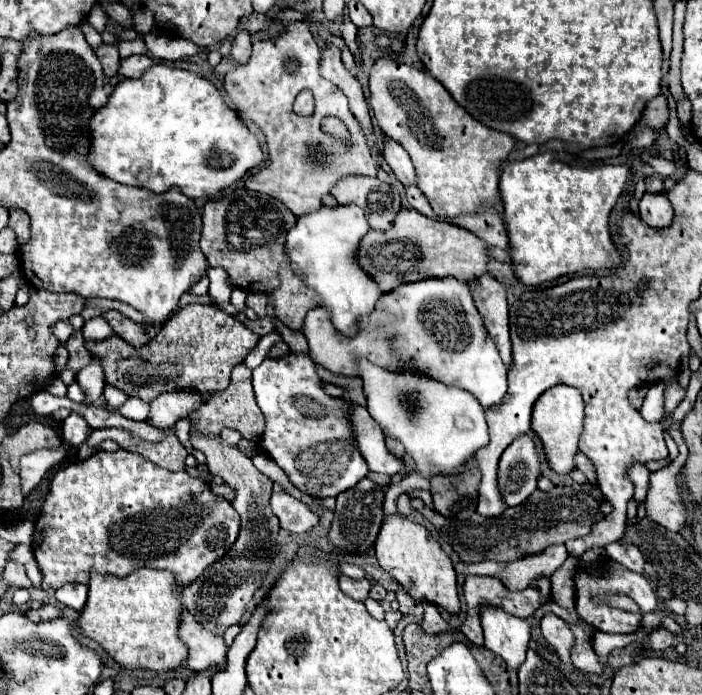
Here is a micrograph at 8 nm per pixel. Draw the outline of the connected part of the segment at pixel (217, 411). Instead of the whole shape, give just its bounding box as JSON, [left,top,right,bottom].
[188,363,264,441]

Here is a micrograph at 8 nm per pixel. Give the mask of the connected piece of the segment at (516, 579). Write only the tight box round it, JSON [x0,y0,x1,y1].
[454,545,568,591]

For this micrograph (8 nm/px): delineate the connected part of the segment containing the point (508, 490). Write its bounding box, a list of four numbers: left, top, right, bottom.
[498,435,540,507]

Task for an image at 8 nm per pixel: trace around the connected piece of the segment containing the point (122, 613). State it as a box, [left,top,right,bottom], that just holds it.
[78,569,188,673]

